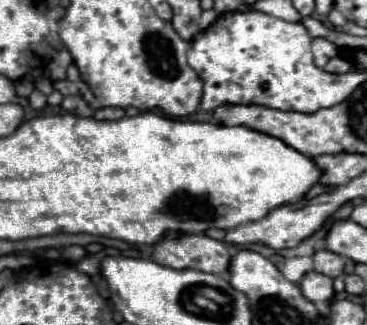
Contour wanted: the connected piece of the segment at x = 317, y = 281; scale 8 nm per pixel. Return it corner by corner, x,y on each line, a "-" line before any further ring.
307,272
299,280
299,288
303,290
303,296
311,302
327,302
333,298
333,280
319,272

